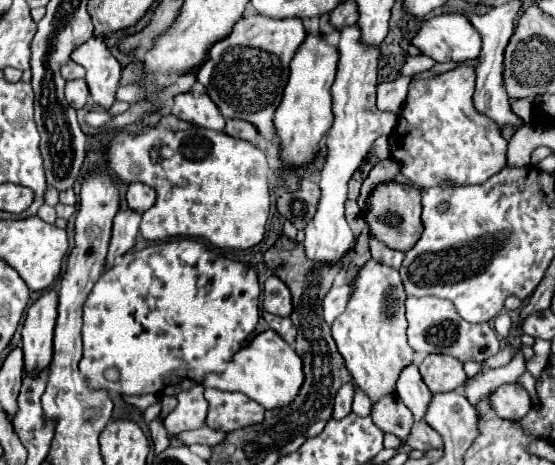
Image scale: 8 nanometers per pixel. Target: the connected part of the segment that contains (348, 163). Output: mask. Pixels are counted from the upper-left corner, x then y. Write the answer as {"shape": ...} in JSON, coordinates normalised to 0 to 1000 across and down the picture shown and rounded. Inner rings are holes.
{"shape":[[[627,56],[616,65],[609,112],[613,112],[609,159],[598,185],[602,267],[587,292],[591,335],[577,374],[580,422],[562,477],[551,486],[551,512],[548,512],[548,546],[555,551],[555,559],[587,572],[609,568],[638,533],[638,503],[620,473],[627,387],[652,353],[674,301],[681,292],[699,292],[714,271],[710,241],[688,241],[677,232],[677,146],[681,146],[685,108],[652,99],[645,60]]]}

